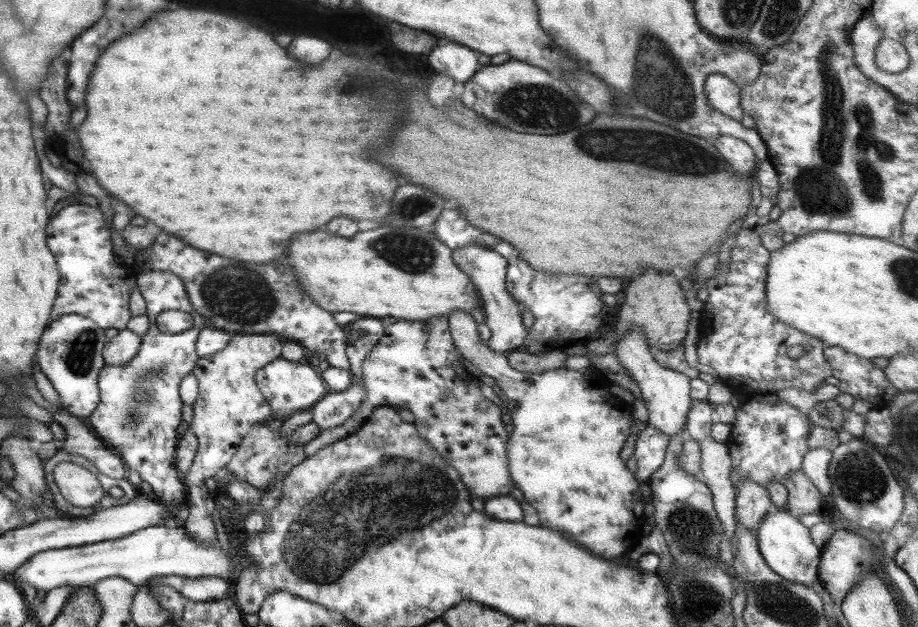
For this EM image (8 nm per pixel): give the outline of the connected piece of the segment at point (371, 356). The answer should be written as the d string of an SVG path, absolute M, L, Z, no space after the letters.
M433 317L427 319L425 324L429 326L427 331L424 330L424 323L417 320L412 323L406 320L399 320L395 324L384 323L384 333L361 363L365 397L361 401L359 409L343 424L322 430L314 439L303 444L303 453L308 457L326 444L341 440L345 436L351 436L371 416L375 407L402 408L413 414L412 424L417 428L419 436L427 440L429 448L433 448L440 458L443 458L451 468L457 470L460 482L470 496L475 496L485 502L493 496L510 495L515 486L510 480L509 468L507 468L508 434L503 429L501 411L497 405L483 397L479 387L472 385L473 379L463 367L462 356L453 346L447 328L447 317Z

